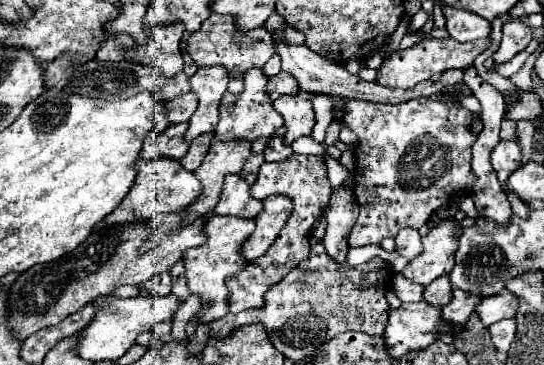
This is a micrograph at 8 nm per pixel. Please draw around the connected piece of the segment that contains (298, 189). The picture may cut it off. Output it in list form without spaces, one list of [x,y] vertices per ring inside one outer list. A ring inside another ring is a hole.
[[[292,155],[290,159],[280,161],[280,163],[264,163],[258,171],[256,183],[250,187],[250,193],[252,193],[252,197],[286,195],[288,199],[292,199],[294,209],[290,213],[290,219],[284,225],[284,229],[280,231],[278,239],[270,245],[270,249],[260,259],[252,261],[244,271],[226,279],[228,303],[230,303],[232,313],[260,307],[264,303],[264,293],[270,289],[270,285],[276,285],[278,281],[282,281],[288,271],[292,271],[294,267],[300,265],[302,259],[308,259],[312,225],[318,217],[324,215],[330,195],[332,195],[330,183],[326,177],[326,165],[316,155]]]

